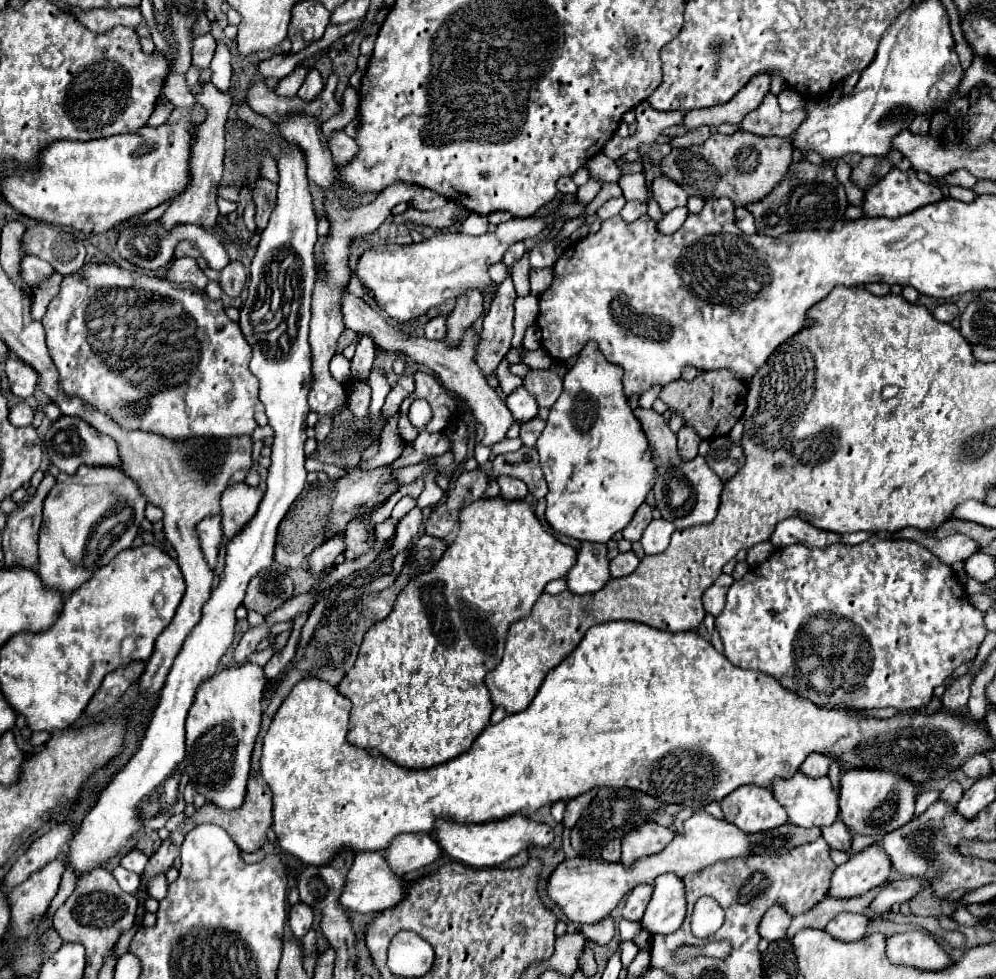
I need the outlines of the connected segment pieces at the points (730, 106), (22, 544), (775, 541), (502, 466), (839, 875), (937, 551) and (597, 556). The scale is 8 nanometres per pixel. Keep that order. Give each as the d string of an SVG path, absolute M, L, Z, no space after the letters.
M759 74L755 80L751 80L743 90L737 92L735 98L731 98L727 104L711 106L707 110L691 110L685 114L685 126L687 130L701 128L703 124L711 124L711 128L717 128L721 124L739 124L749 112L759 108L759 104L765 100L769 92L771 76Z
M47 472L35 496L25 504L21 504L11 514L7 514L7 526L1 538L5 552L5 566L35 568L35 564L39 564L37 540L43 522L43 500L53 486L55 478Z
M787 518L777 524L769 542L775 548L785 548L791 544L805 544L809 548L825 548L829 544L839 542L839 534L815 528L813 524L801 518Z
M521 446L513 454L497 456L493 460L493 472L489 474L489 478L497 478L497 476L503 476L503 474L523 480L535 500L545 498L545 494L547 494L547 482L545 482L541 464L539 464L537 448Z
M867 846L853 854L847 862L837 866L831 878L831 898L863 896L877 884L885 882L891 874L891 860L879 846Z
M905 528L899 534L895 534L893 538L903 538L903 540L915 540L919 544L925 544L927 548L931 548L931 552L945 564L955 564L959 560L965 560L967 556L971 556L975 550L979 550L979 546L961 534L953 534L947 536L943 540L937 540L931 532L921 532L917 528Z
M583 542L575 566L567 572L567 590L575 594L593 594L601 590L609 574L609 560L607 560L607 548L603 544L591 544Z

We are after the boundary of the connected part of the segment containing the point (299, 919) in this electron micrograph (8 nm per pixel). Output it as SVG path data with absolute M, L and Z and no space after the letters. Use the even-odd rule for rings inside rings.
M299 902L297 906L291 906L289 910L289 926L297 938L303 938L307 930L313 926L313 910L311 906Z

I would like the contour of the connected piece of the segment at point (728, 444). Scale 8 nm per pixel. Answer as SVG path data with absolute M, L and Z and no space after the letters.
M719 436L719 438L711 440L711 448L709 448L705 460L707 460L709 468L723 482L733 478L735 472L745 464L743 448L739 444L733 444L727 436Z

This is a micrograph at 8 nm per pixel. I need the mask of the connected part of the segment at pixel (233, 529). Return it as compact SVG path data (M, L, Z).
M233 484L227 488L221 496L221 524L223 524L223 534L227 538L233 538L257 512L259 502L263 498L263 490L259 486L247 486L243 484Z

